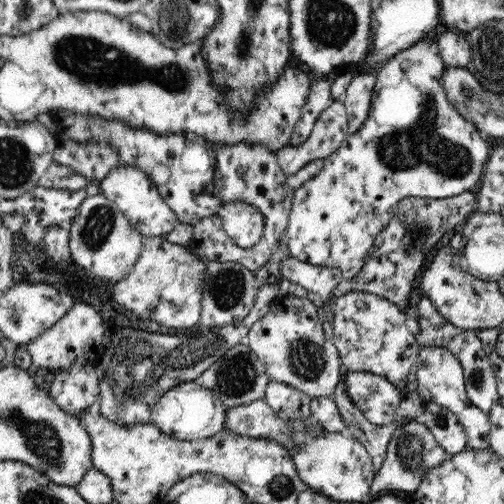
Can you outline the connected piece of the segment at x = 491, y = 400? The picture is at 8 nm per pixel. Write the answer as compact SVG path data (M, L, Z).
M474 331L456 332L447 344L463 368L468 399L476 409L489 413L500 401L497 380L482 343Z

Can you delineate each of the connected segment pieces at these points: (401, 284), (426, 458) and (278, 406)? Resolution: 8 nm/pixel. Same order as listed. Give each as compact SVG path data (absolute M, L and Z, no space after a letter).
M470 191L451 198L406 198L394 208L393 217L373 242L375 251L364 263L357 277L348 282L350 290L380 295L400 308L408 306L408 294L414 288L420 268L436 242L456 226L464 224L477 212L477 199Z
M414 420L395 428L394 435L389 441L386 455L380 471L375 474L375 478L370 486L368 501L375 498L381 490L385 492L390 490L415 492L418 486L420 486L422 478L432 468L444 464L446 460L451 458L449 452L446 452L444 448L438 445L430 429Z
M271 380L266 385L264 400L283 419L311 417L311 398L293 386Z

